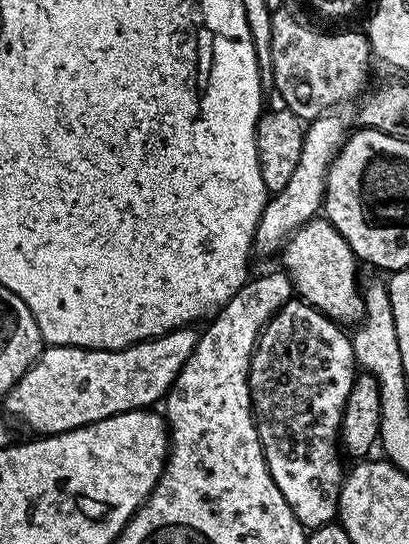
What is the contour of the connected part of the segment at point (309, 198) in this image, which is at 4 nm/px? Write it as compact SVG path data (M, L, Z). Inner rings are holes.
M328 113L319 116L318 119L310 120L306 124L303 133L303 148L301 149L300 163L293 172L288 185L280 192L272 194L268 198L262 217L255 230L255 241L253 251L258 255L271 255L280 250L283 244L291 238L291 234L298 227L303 227L320 214L325 203L325 192L327 190L327 171L331 168L331 162L335 155L343 148L343 143L349 134L338 114Z

